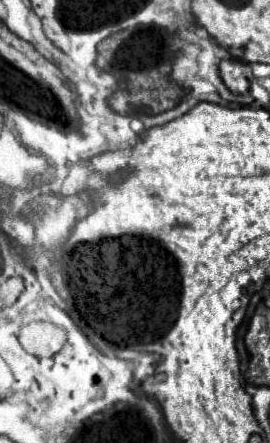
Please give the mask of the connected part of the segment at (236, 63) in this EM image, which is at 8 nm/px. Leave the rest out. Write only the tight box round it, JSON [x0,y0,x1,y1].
[219,58,253,94]

